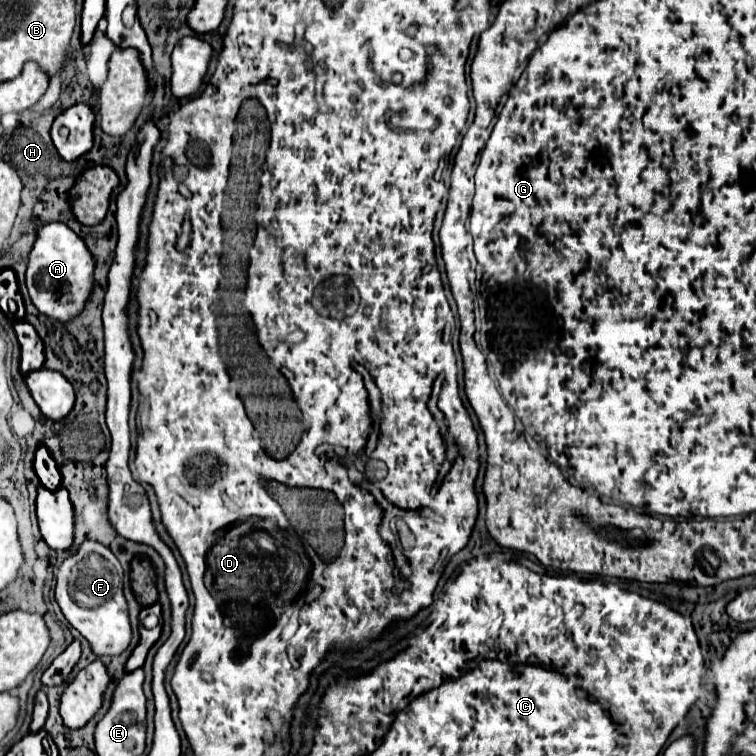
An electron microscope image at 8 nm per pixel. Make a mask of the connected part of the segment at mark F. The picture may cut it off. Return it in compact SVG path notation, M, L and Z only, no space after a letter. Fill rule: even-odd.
M85 541L75 555L65 559L57 573L57 587L55 587L55 599L65 615L65 619L89 641L93 653L97 657L103 655L121 655L129 643L131 643L131 621L129 621L129 609L123 595L123 567L117 561L117 557L105 549L97 541Z

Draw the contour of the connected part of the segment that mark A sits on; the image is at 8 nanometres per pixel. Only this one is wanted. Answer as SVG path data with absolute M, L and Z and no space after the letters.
M47 223L39 229L37 241L29 255L27 267L27 289L31 295L33 305L53 317L57 321L71 321L83 313L91 293L93 293L93 271L95 271L95 257L87 249L87 243L75 235L65 223Z

